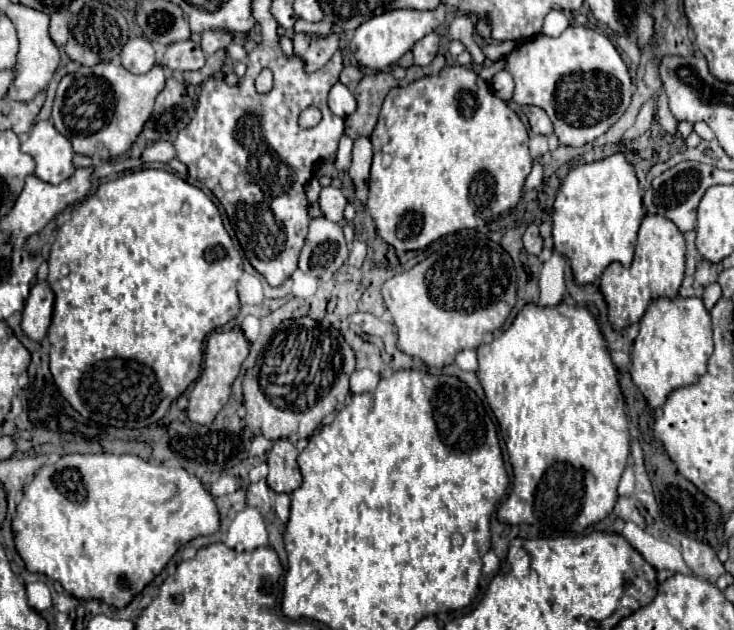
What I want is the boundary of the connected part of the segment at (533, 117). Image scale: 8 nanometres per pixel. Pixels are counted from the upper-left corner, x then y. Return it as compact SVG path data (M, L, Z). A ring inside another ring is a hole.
M522 107L522 111L524 111L524 115L528 117L530 129L532 129L534 133L540 133L540 135L552 135L554 129L552 129L552 123L550 123L546 111L542 111L540 107Z

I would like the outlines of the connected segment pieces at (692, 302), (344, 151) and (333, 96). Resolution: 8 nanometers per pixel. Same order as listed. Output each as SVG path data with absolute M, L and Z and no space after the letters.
M696 297L656 299L650 303L646 315L640 321L640 333L630 353L632 359L630 375L634 385L648 401L648 405L652 409L658 409L666 403L668 395L674 389L698 383L698 379L706 373L710 355L712 355L712 327L710 313L704 309L702 299Z
M343 135L339 141L338 155L336 155L336 167L340 171L346 171L350 167L352 147L352 140L348 136Z
M336 83L328 95L328 107L334 115L348 117L352 111L356 111L356 101L354 101L354 95L348 91L346 85Z

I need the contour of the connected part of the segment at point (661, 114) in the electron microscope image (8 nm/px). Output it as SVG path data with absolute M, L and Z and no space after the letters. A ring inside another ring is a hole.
M664 93L658 95L658 113L656 113L656 119L658 119L658 123L660 123L660 127L662 127L664 131L668 131L670 135L676 133L676 123L678 123L678 121L676 121L674 115L670 113L670 109L668 109L668 99L666 99Z

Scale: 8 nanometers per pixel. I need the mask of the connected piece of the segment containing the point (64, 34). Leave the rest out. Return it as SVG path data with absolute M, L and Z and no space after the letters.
M54 13L50 19L50 37L52 41L62 47L68 39L70 31L68 31L68 15L66 13Z

